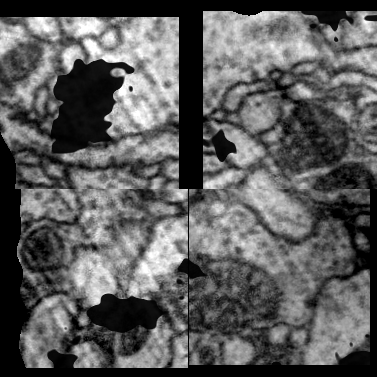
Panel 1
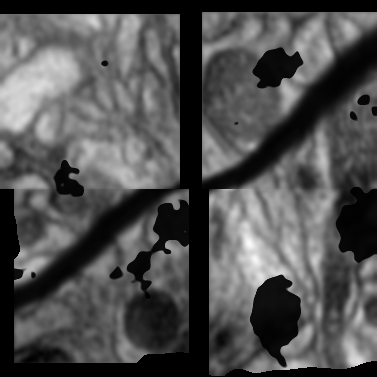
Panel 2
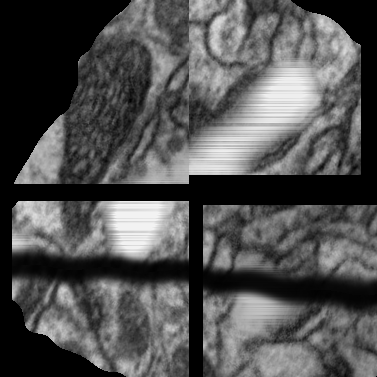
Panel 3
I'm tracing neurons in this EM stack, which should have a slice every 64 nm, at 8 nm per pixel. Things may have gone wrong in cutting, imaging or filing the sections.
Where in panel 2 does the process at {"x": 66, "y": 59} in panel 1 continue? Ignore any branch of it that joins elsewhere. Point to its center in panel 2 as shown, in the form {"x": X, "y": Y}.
{"x": 376, "y": 261}

